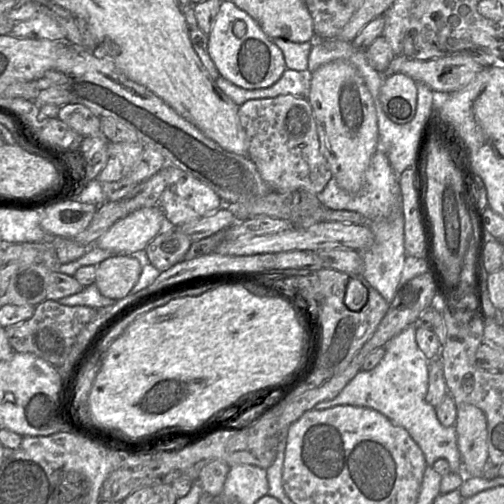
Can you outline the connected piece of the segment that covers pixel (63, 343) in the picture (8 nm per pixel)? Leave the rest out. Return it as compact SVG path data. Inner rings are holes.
M46 299L35 306L34 313L29 319L6 327L6 337L14 352L32 353L54 367L60 367L74 339L94 315L95 309L92 307L66 306L56 300Z

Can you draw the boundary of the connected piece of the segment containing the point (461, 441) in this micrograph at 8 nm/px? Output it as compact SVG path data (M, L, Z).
M471 404L457 407L455 423L457 444L465 476L482 476L487 467L487 419L484 412Z

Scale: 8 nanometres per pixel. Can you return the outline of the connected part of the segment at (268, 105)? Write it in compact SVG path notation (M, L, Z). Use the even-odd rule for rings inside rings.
M287 94L250 99L239 106L238 117L248 138L247 156L272 191L304 190L314 195L322 192L332 173L320 152L312 108L305 97Z

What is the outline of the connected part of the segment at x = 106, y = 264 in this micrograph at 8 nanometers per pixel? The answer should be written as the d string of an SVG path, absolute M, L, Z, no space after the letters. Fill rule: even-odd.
M115 254L96 266L94 284L99 292L114 300L126 297L141 274L140 262L126 254Z

